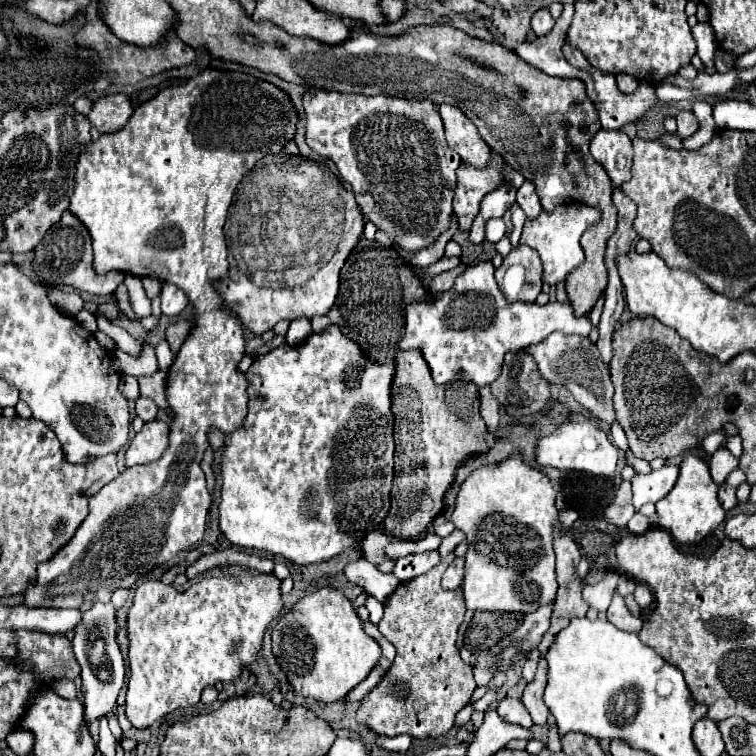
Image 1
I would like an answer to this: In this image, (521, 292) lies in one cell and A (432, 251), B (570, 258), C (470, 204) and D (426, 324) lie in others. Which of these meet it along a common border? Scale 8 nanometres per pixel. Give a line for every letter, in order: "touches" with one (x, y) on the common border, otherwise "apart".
A: apart
B: touches (538, 256)
C: apart
D: touches (503, 293)

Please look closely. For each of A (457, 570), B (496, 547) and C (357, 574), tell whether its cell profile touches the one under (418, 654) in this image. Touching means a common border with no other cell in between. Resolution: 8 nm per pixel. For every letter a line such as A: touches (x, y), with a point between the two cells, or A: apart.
A: touches (441, 578)
B: touches (463, 599)
C: touches (392, 593)

